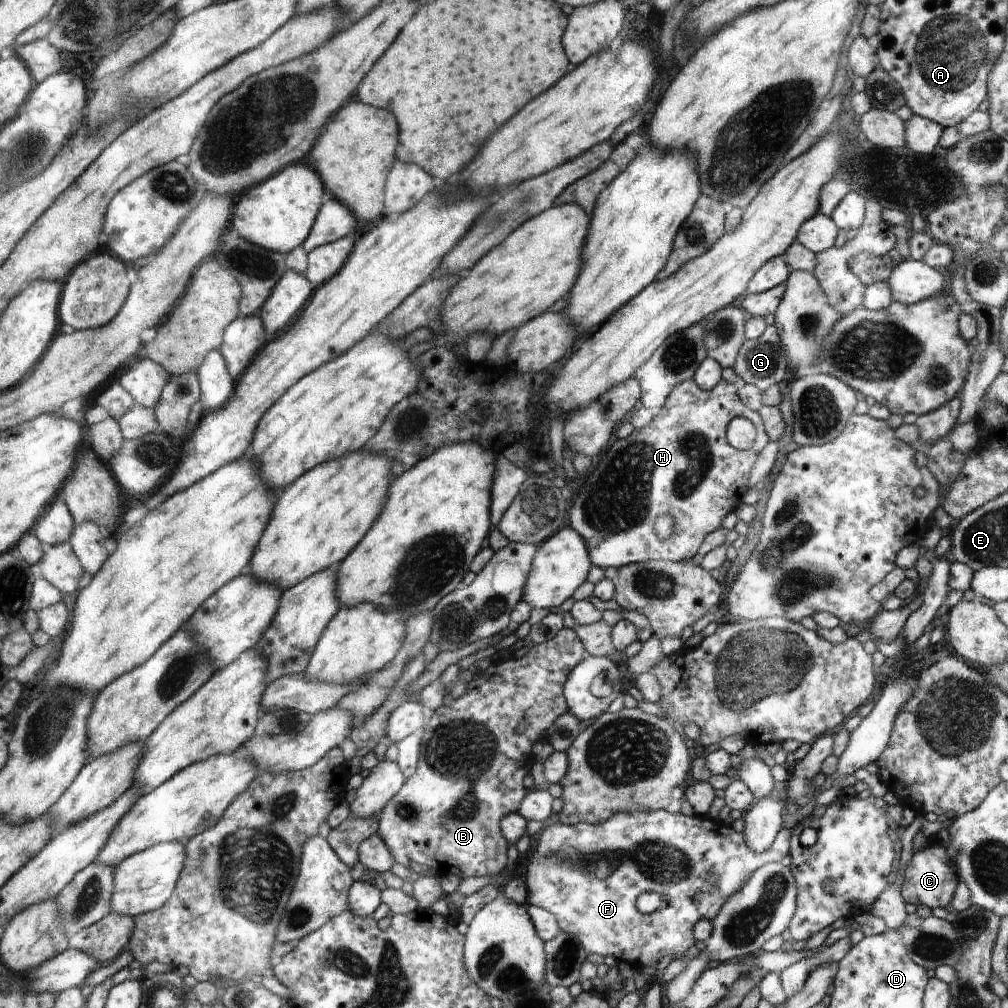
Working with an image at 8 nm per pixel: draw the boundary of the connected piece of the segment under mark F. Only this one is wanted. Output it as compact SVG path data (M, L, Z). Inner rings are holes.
M662 809L654 812L619 812L615 813L615 816L610 820L603 822L602 825L590 825L588 823L568 825L560 821L553 824L549 823L546 824L544 831L540 834L536 850L534 850L529 860L526 883L530 896L528 897L527 904L543 908L550 912L550 914L553 914L559 930L577 936L587 954L602 954L605 957L610 954L610 956L614 956L618 960L618 963L629 962L637 970L645 967L656 968L660 958L666 956L666 954L681 954L681 956L692 954L692 944L694 944L692 926L698 924L700 920L716 918L722 904L748 882L750 876L754 874L754 870L758 870L760 866L764 866L764 864L768 864L769 862L780 862L782 858L790 854L791 831L791 829L783 826L780 832L778 832L776 840L772 842L772 846L760 853L759 851L752 850L747 845L746 835L743 832L736 832L732 829L731 825L721 821L719 818L713 819L696 814L692 817L684 816L680 811L664 812L664 809ZM643 892L658 894L662 900L661 908L658 908L652 914L640 913L636 909L636 899Z

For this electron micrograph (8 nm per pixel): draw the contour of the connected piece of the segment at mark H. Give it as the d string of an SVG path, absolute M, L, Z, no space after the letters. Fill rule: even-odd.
M693 378L681 382L671 390L666 404L657 410L648 426L635 429L628 437L613 442L612 450L602 456L588 478L580 476L567 481L573 488L567 525L587 541L594 566L620 569L628 564L656 560L676 562L692 559L704 538L718 528L722 518L740 506L742 496L748 490L758 452L768 444L768 435L760 413L742 404L737 387L722 380L714 389L705 391ZM734 417L747 418L755 425L756 440L748 450L738 450L728 444L726 431ZM662 514L672 514L676 520L676 530L668 540L660 540L654 530L656 518Z

